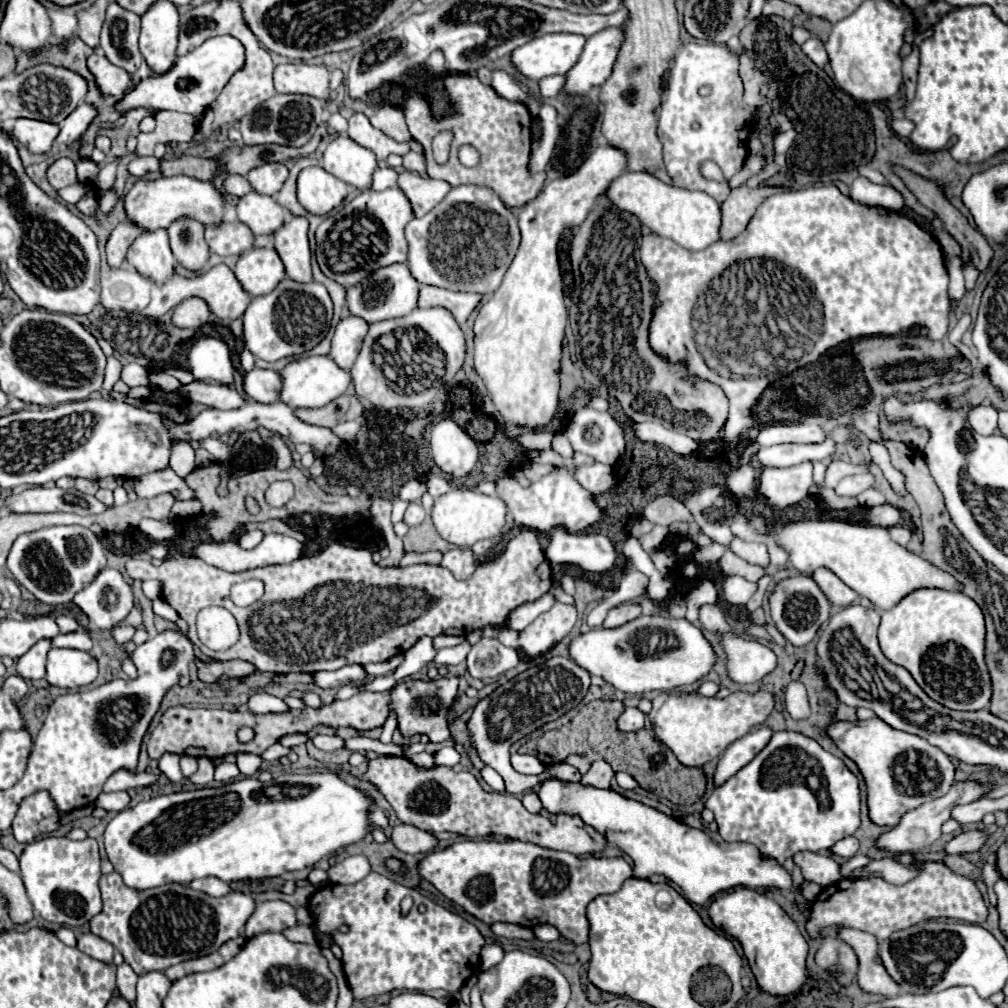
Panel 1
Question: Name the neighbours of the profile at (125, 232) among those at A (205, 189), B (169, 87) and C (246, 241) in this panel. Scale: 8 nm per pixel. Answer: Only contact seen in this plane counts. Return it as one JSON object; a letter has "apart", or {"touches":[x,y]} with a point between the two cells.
{"A":{"touches":[136,223]},"B":"apart","C":"apart"}

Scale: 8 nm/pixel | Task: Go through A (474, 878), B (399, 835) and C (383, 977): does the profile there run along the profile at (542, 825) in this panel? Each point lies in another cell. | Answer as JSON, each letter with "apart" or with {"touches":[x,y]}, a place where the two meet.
{"A":{"touches":[551,848]},"B":{"touches":[416,827]},"C":"apart"}

